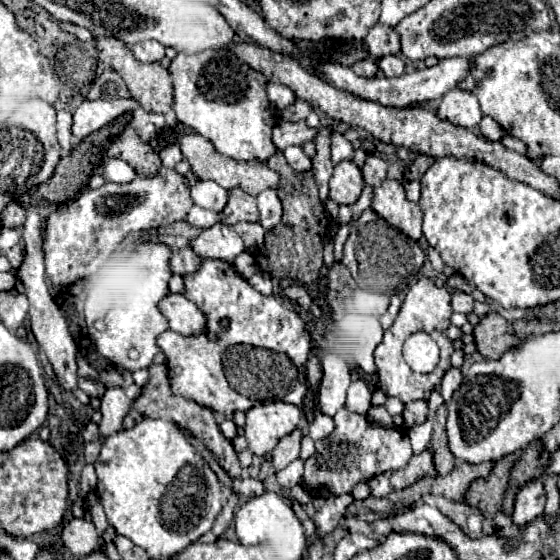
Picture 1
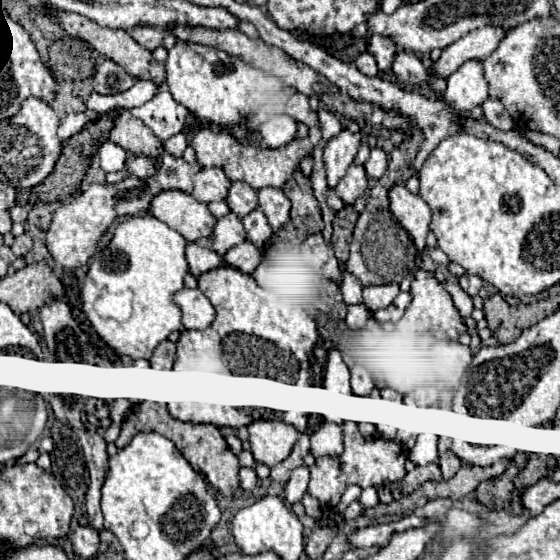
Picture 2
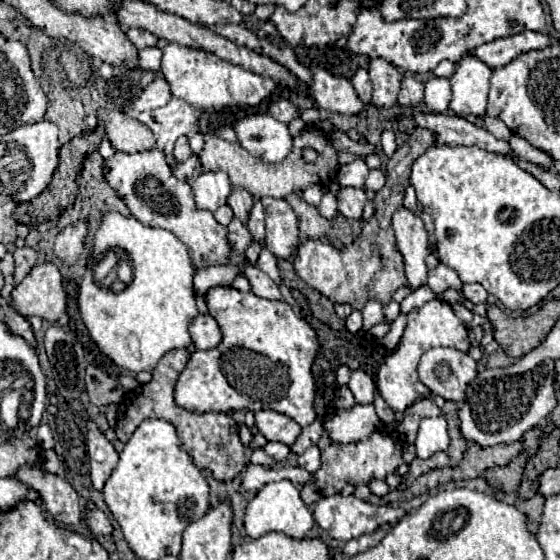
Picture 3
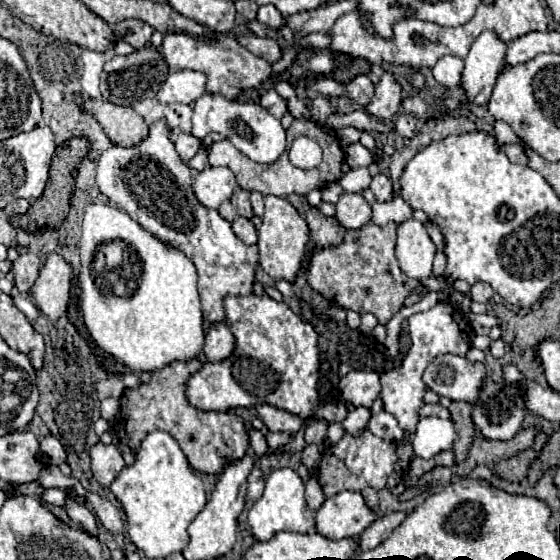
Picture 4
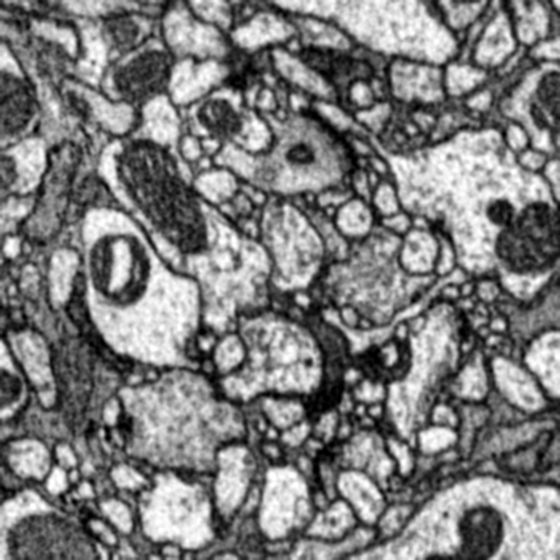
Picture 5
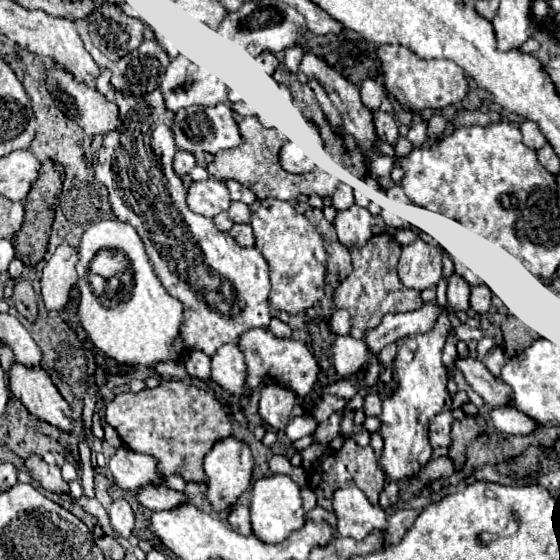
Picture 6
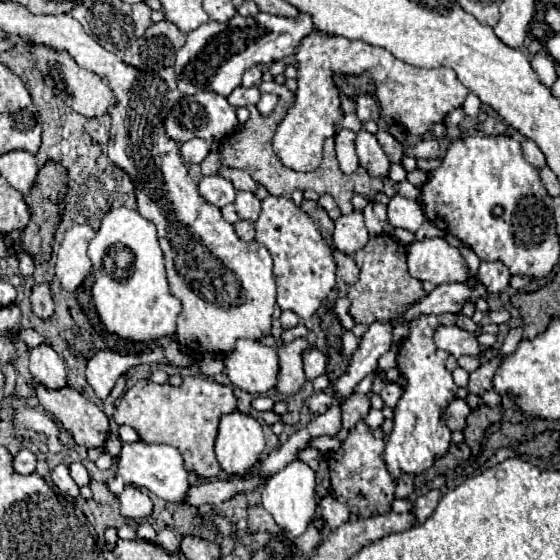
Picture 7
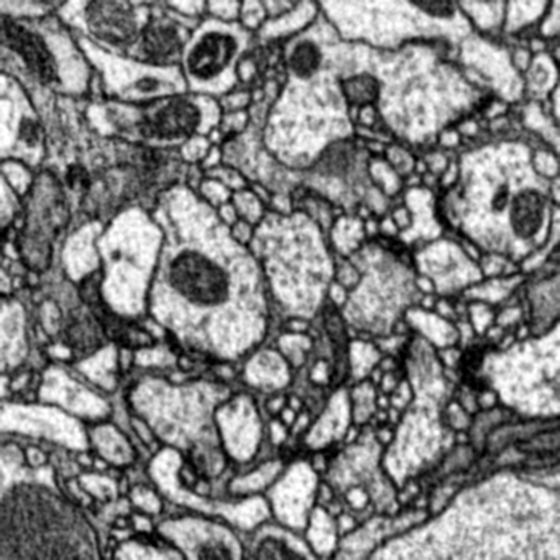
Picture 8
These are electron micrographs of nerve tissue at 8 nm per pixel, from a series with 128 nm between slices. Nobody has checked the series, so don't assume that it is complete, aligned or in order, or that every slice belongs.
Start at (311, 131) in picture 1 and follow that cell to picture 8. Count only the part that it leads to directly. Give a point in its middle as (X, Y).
(165, 124)

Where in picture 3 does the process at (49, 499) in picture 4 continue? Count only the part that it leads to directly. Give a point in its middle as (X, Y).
(7, 491)

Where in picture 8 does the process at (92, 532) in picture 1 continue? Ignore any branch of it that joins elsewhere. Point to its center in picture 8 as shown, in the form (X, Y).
(146, 500)

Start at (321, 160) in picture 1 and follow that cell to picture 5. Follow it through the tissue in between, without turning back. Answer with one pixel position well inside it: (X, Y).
(267, 103)

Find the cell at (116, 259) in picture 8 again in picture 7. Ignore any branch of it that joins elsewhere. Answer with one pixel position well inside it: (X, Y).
(141, 310)

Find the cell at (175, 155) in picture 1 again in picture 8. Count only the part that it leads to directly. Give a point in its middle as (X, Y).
(195, 149)

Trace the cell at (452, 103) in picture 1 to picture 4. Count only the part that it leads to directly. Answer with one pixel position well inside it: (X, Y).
(486, 59)

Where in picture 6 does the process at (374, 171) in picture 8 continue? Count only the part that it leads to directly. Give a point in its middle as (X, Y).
(357, 120)

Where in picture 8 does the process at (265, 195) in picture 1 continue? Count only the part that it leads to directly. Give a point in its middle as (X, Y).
(299, 268)

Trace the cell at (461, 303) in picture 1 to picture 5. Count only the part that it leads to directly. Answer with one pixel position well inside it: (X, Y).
(488, 291)

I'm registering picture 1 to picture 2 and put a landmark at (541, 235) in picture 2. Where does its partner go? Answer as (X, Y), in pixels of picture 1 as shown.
(539, 247)

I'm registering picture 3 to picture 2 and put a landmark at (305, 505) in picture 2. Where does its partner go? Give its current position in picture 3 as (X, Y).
(307, 491)

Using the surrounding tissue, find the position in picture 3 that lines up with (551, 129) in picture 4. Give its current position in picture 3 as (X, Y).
(551, 129)

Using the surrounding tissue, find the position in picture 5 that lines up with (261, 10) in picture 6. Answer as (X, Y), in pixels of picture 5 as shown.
(249, 24)

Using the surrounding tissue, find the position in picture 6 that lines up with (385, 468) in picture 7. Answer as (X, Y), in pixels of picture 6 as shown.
(375, 480)

